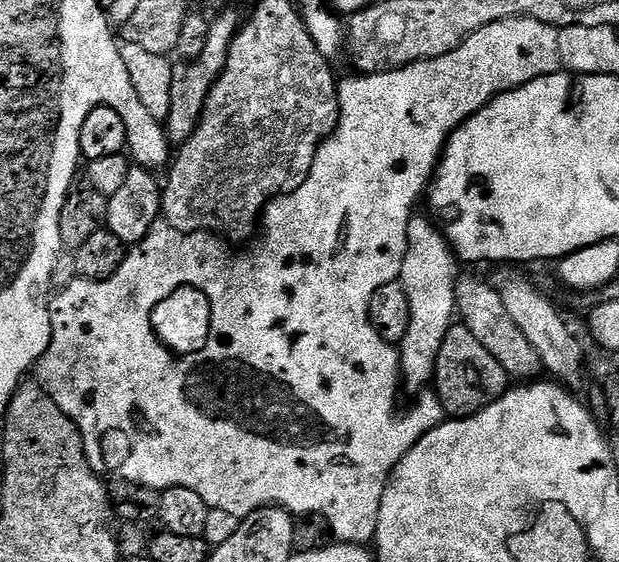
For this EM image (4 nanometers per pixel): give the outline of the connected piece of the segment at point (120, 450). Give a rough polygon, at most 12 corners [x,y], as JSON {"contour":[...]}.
{"contour":[[514,17],[338,82],[263,238],[159,223],[51,297],[100,475],[374,542],[373,327],[452,131],[560,72]]}

